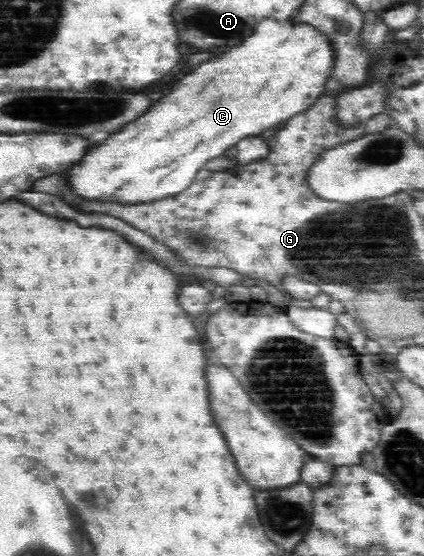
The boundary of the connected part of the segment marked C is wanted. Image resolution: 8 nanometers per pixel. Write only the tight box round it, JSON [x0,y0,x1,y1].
[71,18,337,203]

